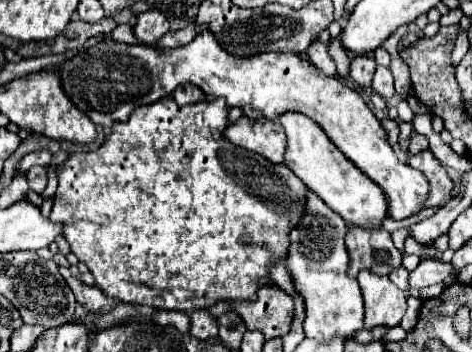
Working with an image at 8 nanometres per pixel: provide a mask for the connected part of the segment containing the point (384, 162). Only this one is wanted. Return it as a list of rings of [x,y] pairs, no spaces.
[[[202,30],[190,44],[166,50],[104,40],[78,52],[74,58],[56,66],[56,70],[60,72],[66,96],[98,126],[110,128],[114,122],[126,120],[134,108],[170,96],[176,86],[190,82],[208,98],[226,98],[228,106],[242,108],[250,120],[274,120],[282,116],[282,112],[300,112],[314,120],[336,148],[384,190],[394,220],[418,214],[430,196],[426,176],[396,158],[386,132],[364,98],[338,78],[322,74],[314,64],[292,52],[234,58],[218,46],[210,30]]]

